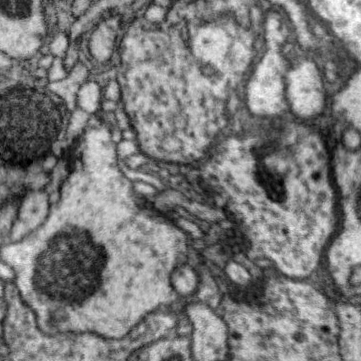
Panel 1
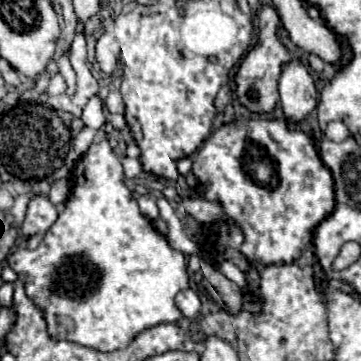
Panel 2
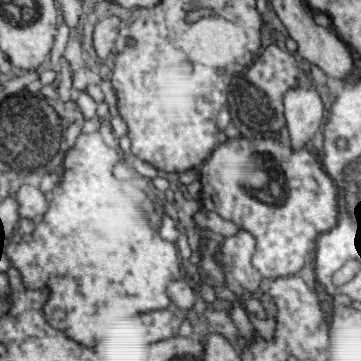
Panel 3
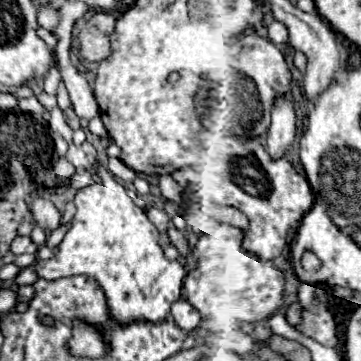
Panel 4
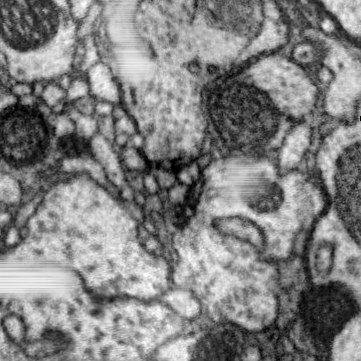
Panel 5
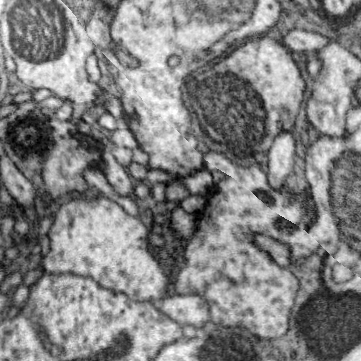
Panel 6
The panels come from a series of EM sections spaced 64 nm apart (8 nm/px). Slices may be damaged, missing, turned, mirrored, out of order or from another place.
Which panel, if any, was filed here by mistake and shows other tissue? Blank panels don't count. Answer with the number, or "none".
none

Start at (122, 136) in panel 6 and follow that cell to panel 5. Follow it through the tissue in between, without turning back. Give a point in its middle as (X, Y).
(124, 124)

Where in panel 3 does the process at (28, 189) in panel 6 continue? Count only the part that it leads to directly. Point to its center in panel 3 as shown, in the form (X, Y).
(32, 204)

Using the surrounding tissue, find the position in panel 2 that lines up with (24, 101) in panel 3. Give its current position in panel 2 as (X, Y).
(30, 112)

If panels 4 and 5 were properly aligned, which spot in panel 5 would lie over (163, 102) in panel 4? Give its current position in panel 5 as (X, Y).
(183, 93)

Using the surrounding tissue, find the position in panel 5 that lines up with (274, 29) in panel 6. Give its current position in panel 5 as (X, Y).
(287, 44)

